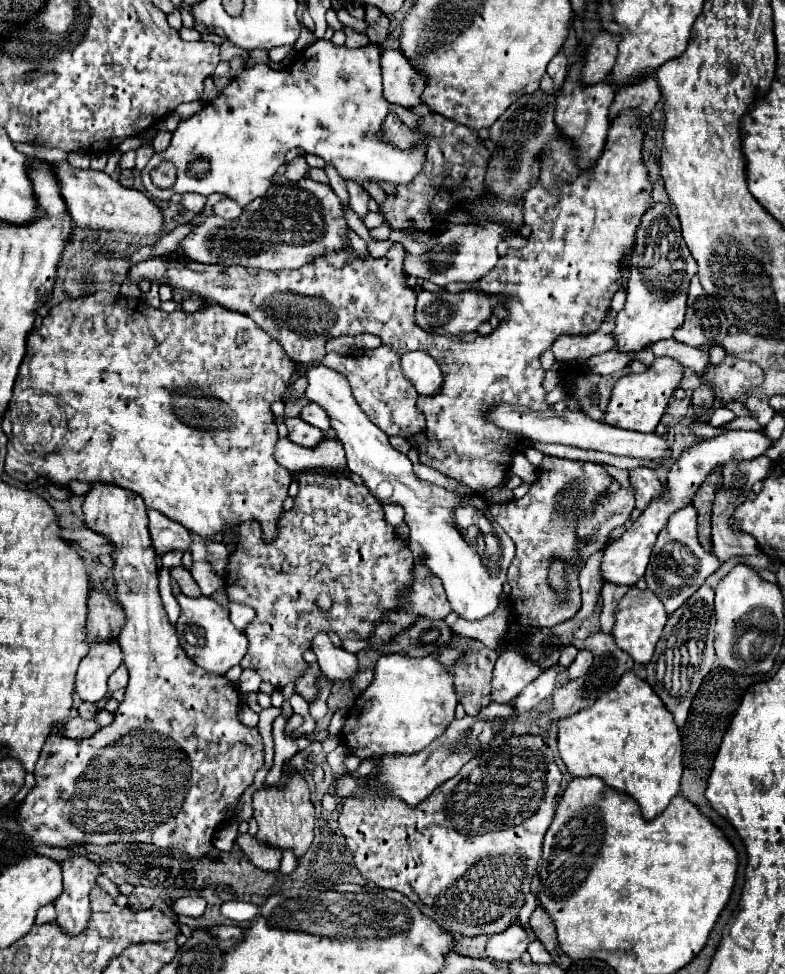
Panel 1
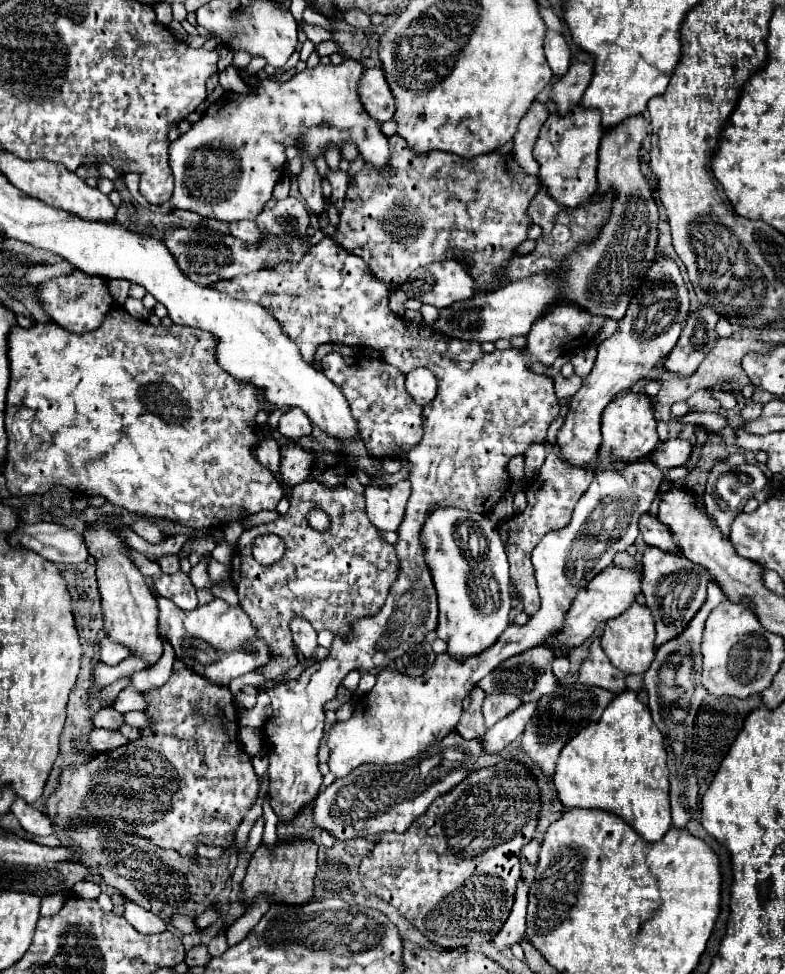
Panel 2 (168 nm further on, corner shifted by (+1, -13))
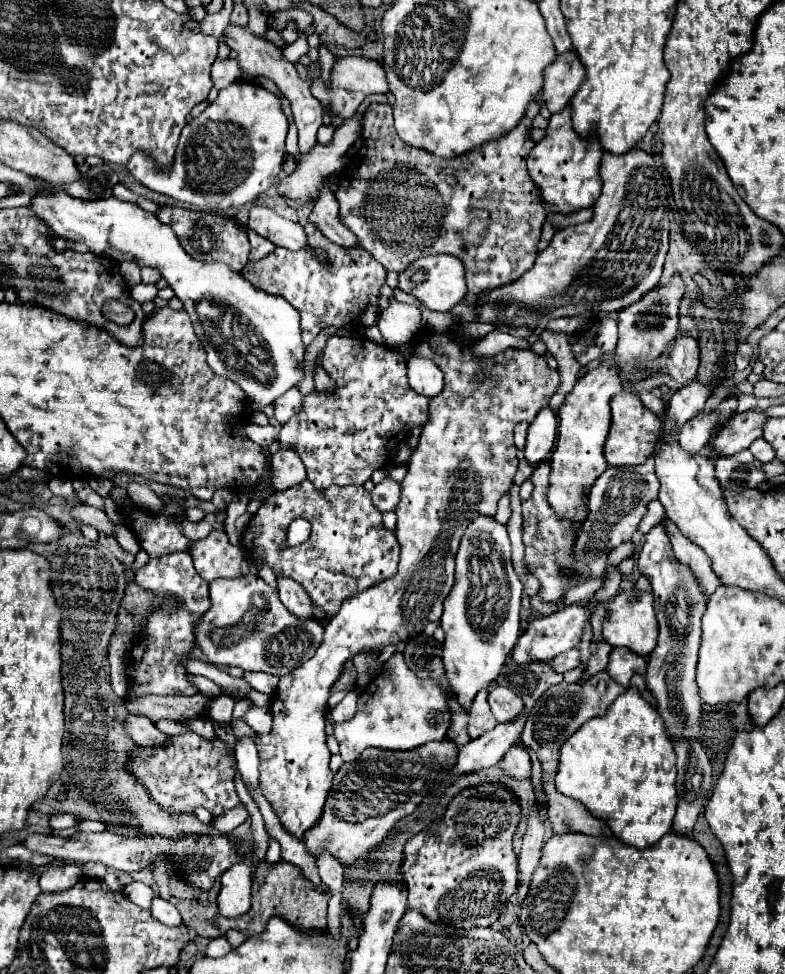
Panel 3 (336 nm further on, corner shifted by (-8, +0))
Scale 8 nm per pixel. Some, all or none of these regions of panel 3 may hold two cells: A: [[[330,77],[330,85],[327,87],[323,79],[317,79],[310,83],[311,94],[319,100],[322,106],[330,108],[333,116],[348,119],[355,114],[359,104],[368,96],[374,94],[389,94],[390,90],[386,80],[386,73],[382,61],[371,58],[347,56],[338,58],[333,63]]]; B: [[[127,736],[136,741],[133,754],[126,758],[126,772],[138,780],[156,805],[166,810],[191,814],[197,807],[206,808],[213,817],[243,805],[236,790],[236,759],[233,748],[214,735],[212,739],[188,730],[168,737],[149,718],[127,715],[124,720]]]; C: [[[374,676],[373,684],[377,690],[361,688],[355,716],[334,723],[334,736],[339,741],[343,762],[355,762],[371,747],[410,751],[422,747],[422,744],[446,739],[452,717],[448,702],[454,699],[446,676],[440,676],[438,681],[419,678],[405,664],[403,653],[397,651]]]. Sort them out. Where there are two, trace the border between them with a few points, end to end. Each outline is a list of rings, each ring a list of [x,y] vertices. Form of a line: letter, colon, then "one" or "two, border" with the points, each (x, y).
A: one
B: two, border (168, 738), (157, 745), (137, 746)
C: one

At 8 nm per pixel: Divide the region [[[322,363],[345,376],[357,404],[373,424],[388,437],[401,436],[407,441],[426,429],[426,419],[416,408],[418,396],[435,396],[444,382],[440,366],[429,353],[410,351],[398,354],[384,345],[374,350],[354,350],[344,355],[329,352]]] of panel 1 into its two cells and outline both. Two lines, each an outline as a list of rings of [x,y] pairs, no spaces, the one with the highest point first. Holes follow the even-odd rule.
[[[381,345],[374,350],[352,351],[349,354],[326,353],[322,363],[327,368],[340,372],[350,384],[353,397],[373,424],[388,437],[401,436],[407,441],[414,434],[426,429],[426,419],[416,408],[418,392],[401,371],[400,354]]]
[[[410,351],[400,354],[401,371],[420,396],[435,396],[441,390],[444,376],[429,353]]]

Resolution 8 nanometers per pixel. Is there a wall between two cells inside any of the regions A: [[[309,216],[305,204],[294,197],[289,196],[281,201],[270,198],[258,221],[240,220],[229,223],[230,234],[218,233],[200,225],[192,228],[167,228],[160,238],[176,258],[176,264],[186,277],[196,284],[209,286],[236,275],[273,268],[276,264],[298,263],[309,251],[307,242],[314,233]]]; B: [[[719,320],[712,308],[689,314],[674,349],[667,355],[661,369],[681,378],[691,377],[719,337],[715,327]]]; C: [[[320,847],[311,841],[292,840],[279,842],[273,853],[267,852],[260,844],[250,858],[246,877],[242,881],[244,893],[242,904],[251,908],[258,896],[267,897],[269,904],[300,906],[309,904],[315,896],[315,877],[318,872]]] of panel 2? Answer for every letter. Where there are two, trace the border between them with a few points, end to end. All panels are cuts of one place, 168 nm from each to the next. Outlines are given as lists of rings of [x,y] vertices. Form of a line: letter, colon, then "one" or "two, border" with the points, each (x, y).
A: two, border (258, 221), (261, 231), (259, 244), (243, 242), (230, 234)
B: one
C: one

